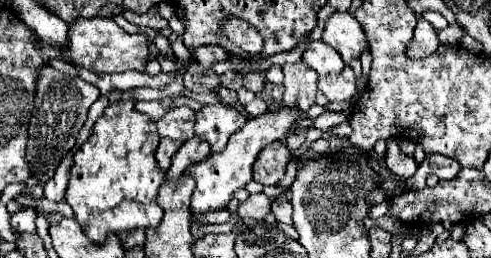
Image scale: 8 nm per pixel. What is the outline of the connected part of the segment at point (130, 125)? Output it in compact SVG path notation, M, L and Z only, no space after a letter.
M118 100L110 104L104 114L96 120L88 140L76 150L74 154L74 164L70 168L70 180L66 188L66 202L74 210L74 218L78 220L80 228L92 242L104 242L108 234L120 234L120 232L130 232L134 228L156 228L162 220L162 208L156 202L158 188L164 182L166 174L156 166L156 146L160 142L156 122L140 114L134 108L132 100Z

